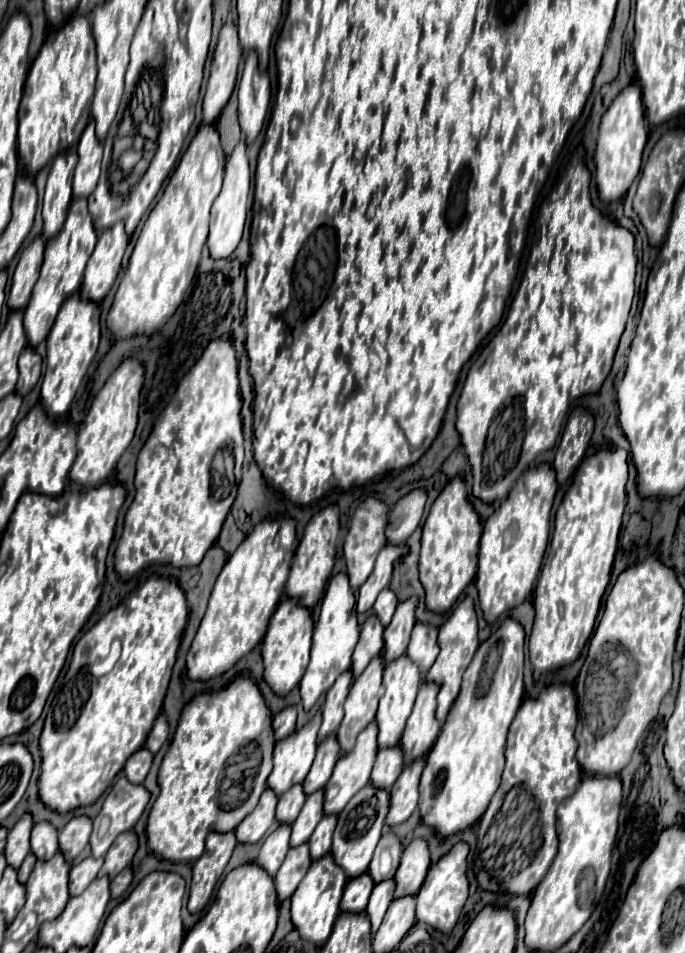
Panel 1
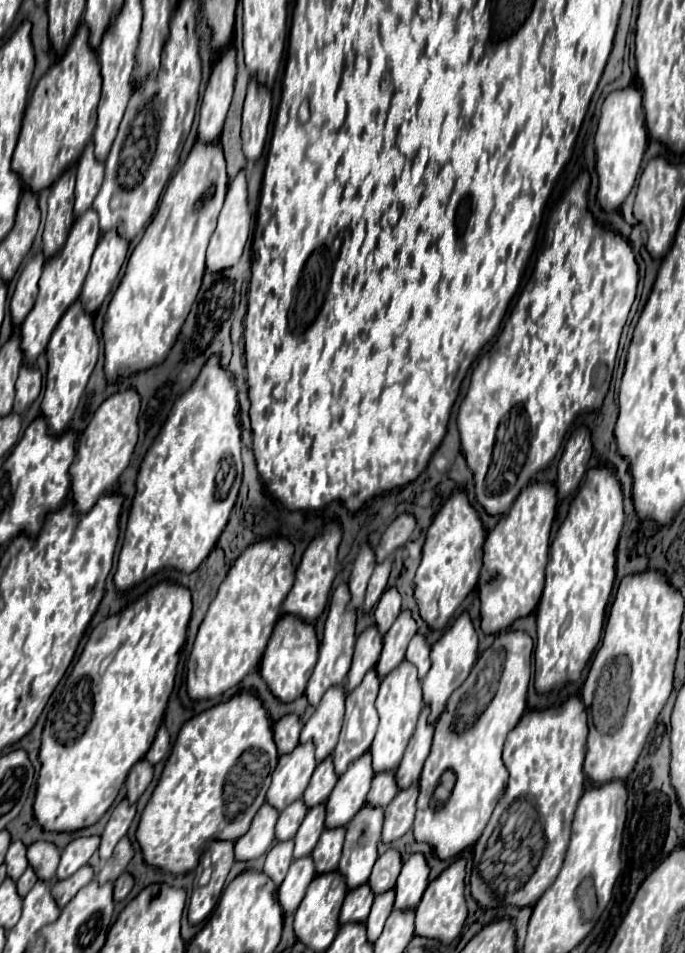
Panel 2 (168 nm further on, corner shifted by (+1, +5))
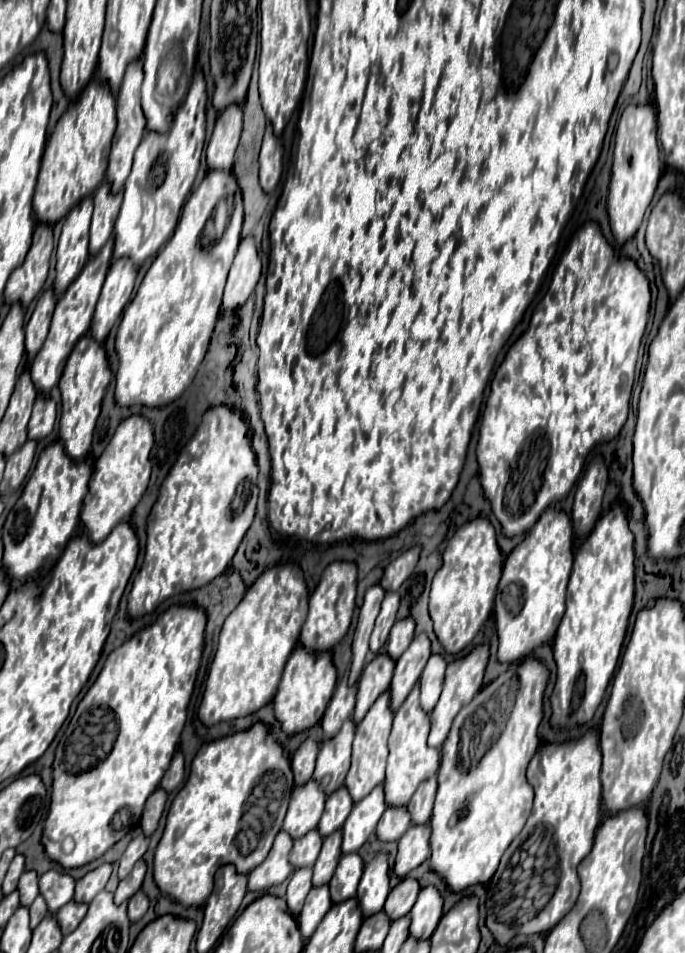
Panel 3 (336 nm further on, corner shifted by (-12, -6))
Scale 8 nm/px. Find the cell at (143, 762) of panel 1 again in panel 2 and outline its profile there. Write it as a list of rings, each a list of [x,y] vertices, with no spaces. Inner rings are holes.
[[[141,759],[137,761],[129,775],[127,775],[127,781],[125,781],[125,787],[127,787],[127,799],[131,803],[135,803],[139,799],[139,795],[147,789],[147,785],[151,783],[153,779],[153,765],[147,761],[147,759]]]

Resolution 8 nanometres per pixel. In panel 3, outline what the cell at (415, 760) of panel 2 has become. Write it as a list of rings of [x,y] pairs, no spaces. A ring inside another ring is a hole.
[[[436,778],[426,780],[414,794],[414,798],[408,804],[408,812],[412,818],[412,824],[428,824],[432,818],[432,806],[434,806],[434,796],[436,796]]]

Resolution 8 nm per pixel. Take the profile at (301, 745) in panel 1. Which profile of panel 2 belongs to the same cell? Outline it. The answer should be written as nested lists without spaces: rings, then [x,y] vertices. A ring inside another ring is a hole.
[[[299,743],[291,753],[281,755],[279,763],[271,775],[271,787],[267,791],[267,803],[275,809],[285,809],[293,799],[303,797],[303,791],[311,779],[315,761],[313,743]]]

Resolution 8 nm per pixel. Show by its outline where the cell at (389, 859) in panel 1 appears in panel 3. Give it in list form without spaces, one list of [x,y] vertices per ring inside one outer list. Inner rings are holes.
[[[404,878],[388,896],[386,900],[386,906],[384,906],[384,912],[388,914],[388,918],[394,922],[402,916],[406,916],[416,898],[418,898],[418,892],[420,892],[420,884],[414,880],[414,878]]]

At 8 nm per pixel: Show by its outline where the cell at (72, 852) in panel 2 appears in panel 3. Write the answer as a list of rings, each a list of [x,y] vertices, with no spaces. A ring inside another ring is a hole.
[[[102,864],[100,868],[88,872],[82,880],[76,882],[76,896],[74,896],[74,900],[78,904],[82,904],[82,902],[90,904],[94,900],[94,896],[104,890],[110,874],[112,874],[112,866],[110,864]]]

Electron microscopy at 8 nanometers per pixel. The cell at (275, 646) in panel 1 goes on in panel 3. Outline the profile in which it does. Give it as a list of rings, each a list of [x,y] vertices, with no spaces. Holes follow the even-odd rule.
[[[298,646],[292,652],[292,656],[284,668],[276,698],[272,702],[274,714],[276,714],[282,730],[288,736],[304,732],[322,720],[324,710],[326,710],[326,706],[334,694],[336,678],[338,678],[336,668],[334,668],[328,652],[326,654],[310,654],[308,650],[302,650],[302,646]]]

